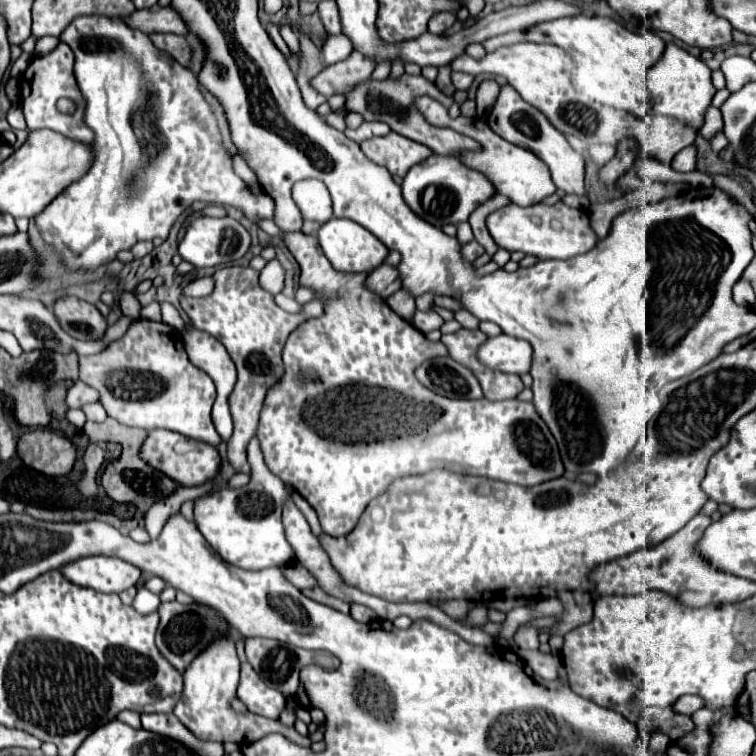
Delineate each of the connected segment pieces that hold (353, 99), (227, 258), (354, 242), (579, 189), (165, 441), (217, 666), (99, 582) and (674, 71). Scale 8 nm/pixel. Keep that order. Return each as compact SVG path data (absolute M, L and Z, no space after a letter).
M403 74L397 80L393 80L393 78L385 78L385 80L369 78L369 80L357 84L353 90L349 90L345 94L345 108L347 108L347 112L361 114L363 120L385 122L397 134L401 134L401 136L405 136L409 140L415 140L419 144L429 146L435 154L445 154L445 156L451 154L453 156L453 154L457 154L461 150L477 150L479 144L473 138L463 136L463 134L459 134L459 132L455 132L451 128L435 128L419 114L419 110L413 106L413 100L417 96L423 96L423 94L427 94L427 96L435 98L437 102L441 102L449 110L449 116L459 116L459 104L453 98L439 92L437 86L433 82L429 82L429 80L425 80L423 76L409 76L409 74Z
M199 216L195 218L187 230L183 240L179 242L179 254L183 260L191 262L197 268L205 268L205 266L219 266L219 264L229 264L235 262L239 258L245 256L245 252L249 250L251 238L249 232L233 218L211 218L211 216Z
M331 218L329 222L325 222L321 226L317 238L319 238L319 244L321 244L327 260L333 264L335 270L341 270L341 272L371 274L389 256L389 248L385 248L385 244L381 244L381 240L377 240L367 228L361 228L359 224L353 224L353 220Z
M501 86L501 92L495 100L495 106L491 110L491 130L497 132L501 138L509 140L511 144L517 144L525 150L531 150L533 154L537 154L549 168L551 178L555 182L555 186L567 194L585 194L585 162L583 156L577 154L569 142L565 140L565 136L561 132L557 132L557 128L553 128L549 124L549 120L531 104L527 104L525 100L521 100L521 96L509 86Z
M151 430L147 434L147 438L143 440L139 456L145 464L149 464L151 468L157 468L159 472L163 472L165 476L169 476L171 480L175 480L181 486L203 484L203 482L211 480L219 470L219 452L213 446L187 438L187 436L181 436L171 430Z
M229 634L207 644L207 648L189 664L183 676L185 676L183 698L177 702L173 714L199 740L235 742L239 746L247 746L265 736L265 726L251 726L251 712L241 716L229 712L229 700L233 700L235 688L239 684L239 658L235 652L235 642Z
M89 556L61 568L61 572L77 586L97 592L123 592L139 580L139 568L111 556Z
M667 44L661 60L647 72L647 92L655 114L671 116L681 124L699 130L717 90L711 84L711 70L699 58L691 56L675 44Z

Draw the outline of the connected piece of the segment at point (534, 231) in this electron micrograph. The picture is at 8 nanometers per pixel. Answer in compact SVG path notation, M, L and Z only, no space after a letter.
M561 200L553 206L547 204L535 204L521 208L517 204L509 204L497 212L491 212L487 216L487 228L497 242L499 248L505 248L509 252L521 250L525 254L533 254L537 258L559 258L567 260L577 254L589 252L597 244L597 236L591 230L587 212L579 208L569 208Z

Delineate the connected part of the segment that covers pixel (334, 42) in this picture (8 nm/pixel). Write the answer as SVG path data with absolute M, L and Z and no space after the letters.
M343 32L335 34L335 36L329 36L325 46L323 46L323 54L325 54L325 64L335 64L339 60L345 60L349 54L353 52L353 42L343 36Z

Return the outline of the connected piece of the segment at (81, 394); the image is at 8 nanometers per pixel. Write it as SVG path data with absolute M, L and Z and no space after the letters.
M75 380L73 386L67 390L67 406L69 408L81 408L83 404L87 402L97 402L99 396L97 396L97 390L87 386L85 382L81 380Z

